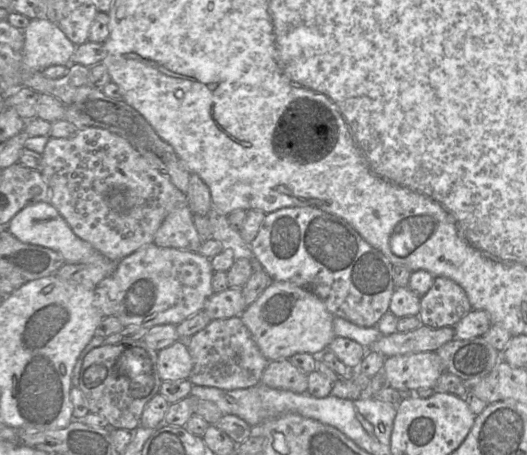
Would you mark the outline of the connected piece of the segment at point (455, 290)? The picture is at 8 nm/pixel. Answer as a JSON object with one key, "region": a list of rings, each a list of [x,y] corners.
{"region":[[[438,276],[429,291],[421,296],[419,318],[429,327],[454,327],[471,309],[465,290],[454,280]]]}

